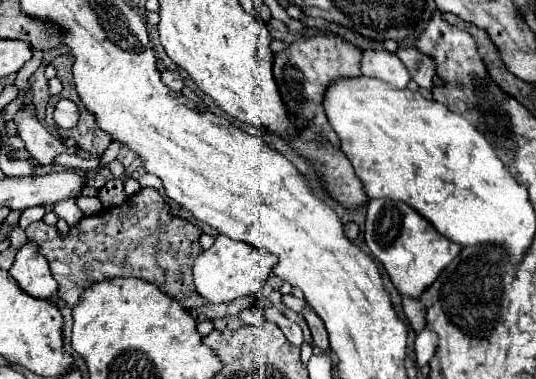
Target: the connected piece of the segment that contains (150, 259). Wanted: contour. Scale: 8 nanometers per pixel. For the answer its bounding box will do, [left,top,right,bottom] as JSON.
[26,188,256,320]

